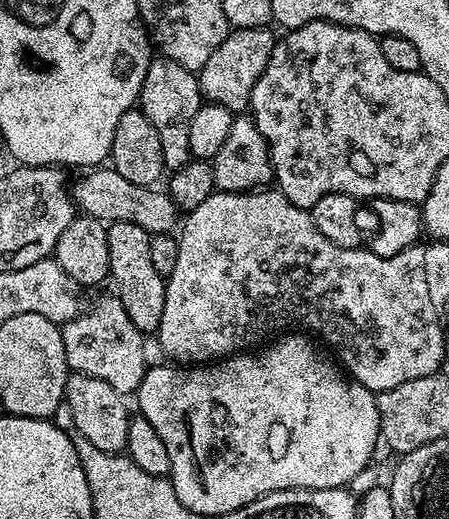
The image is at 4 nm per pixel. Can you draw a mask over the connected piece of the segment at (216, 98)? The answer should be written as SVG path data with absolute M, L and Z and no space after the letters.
M272 27L234 28L227 38L223 38L223 42L219 42L215 54L207 58L207 66L203 66L201 71L196 73L201 95L208 103L223 106L234 114L244 113L248 109L251 90L255 90L255 82L259 82L271 58L275 43L273 31Z

